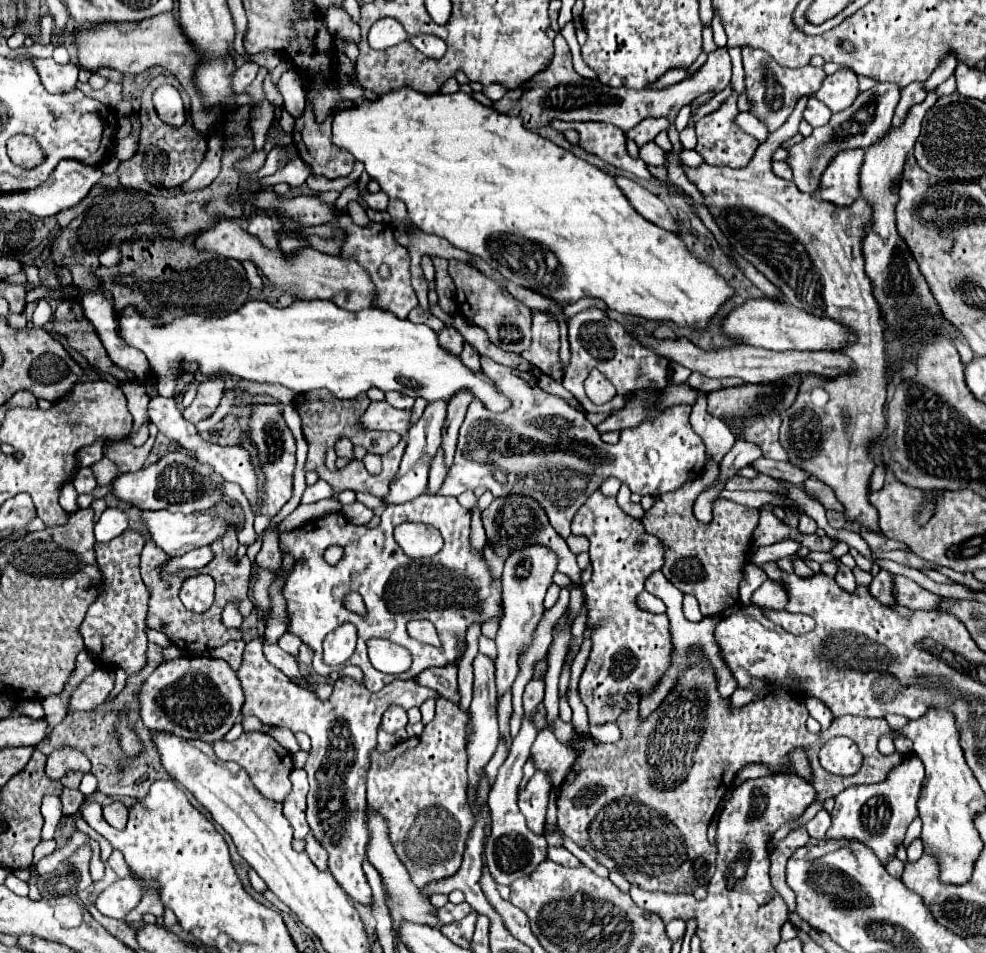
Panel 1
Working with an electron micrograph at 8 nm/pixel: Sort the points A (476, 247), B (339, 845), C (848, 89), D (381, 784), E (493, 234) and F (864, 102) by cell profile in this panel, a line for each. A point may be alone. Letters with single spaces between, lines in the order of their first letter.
A E
B
C
D
F

